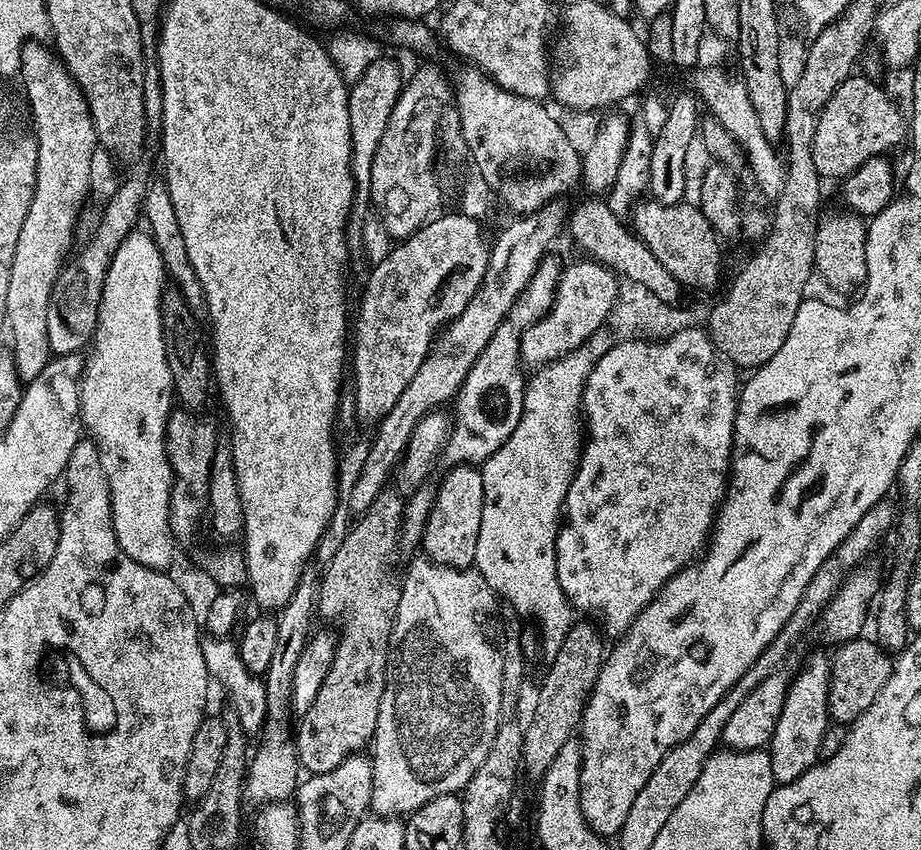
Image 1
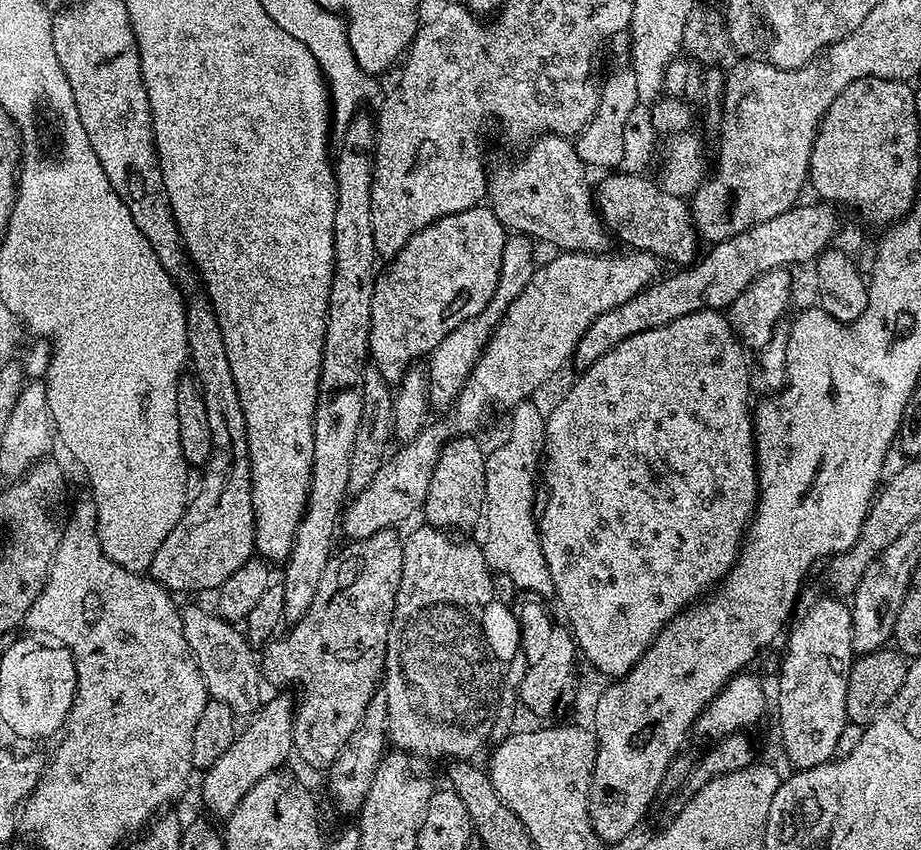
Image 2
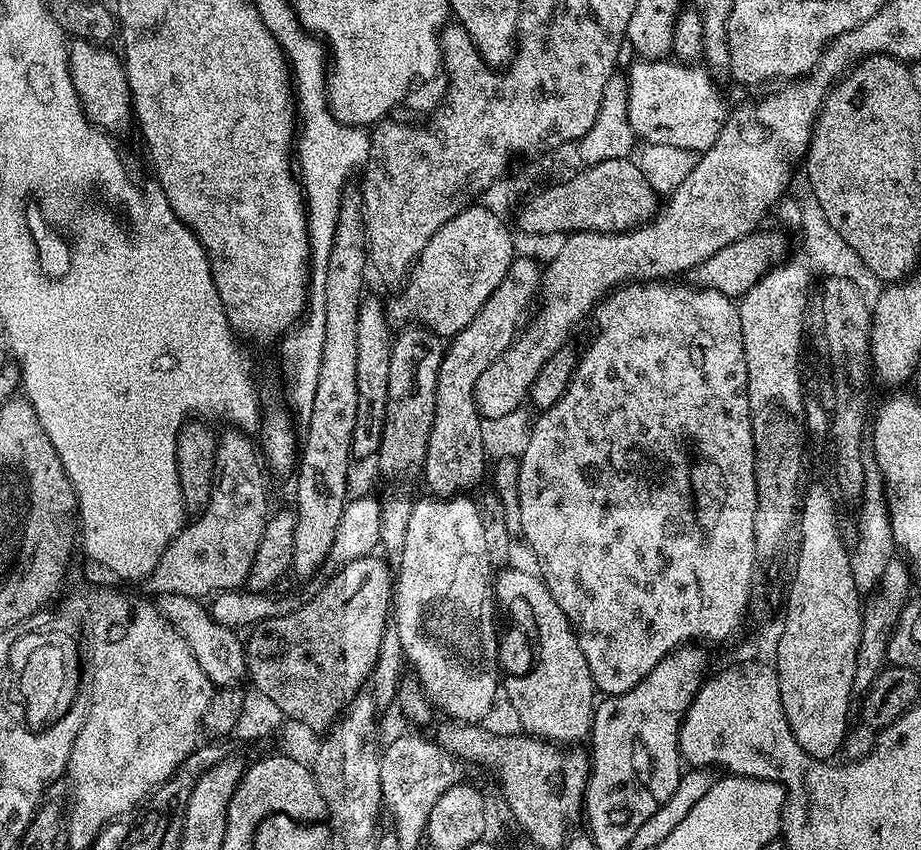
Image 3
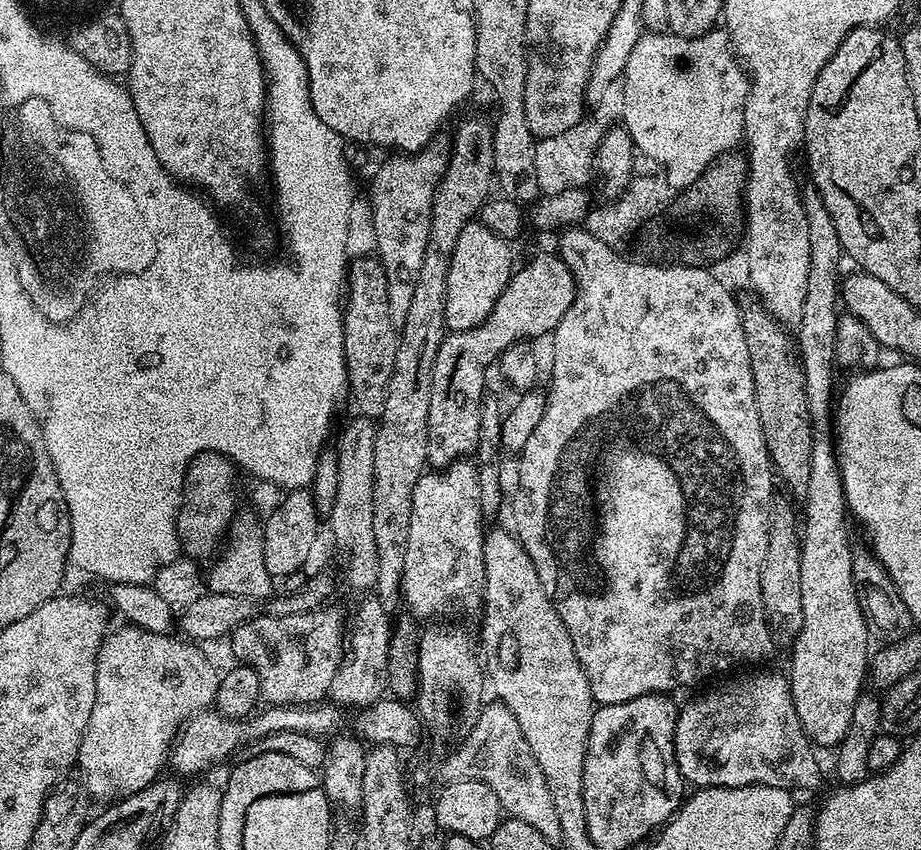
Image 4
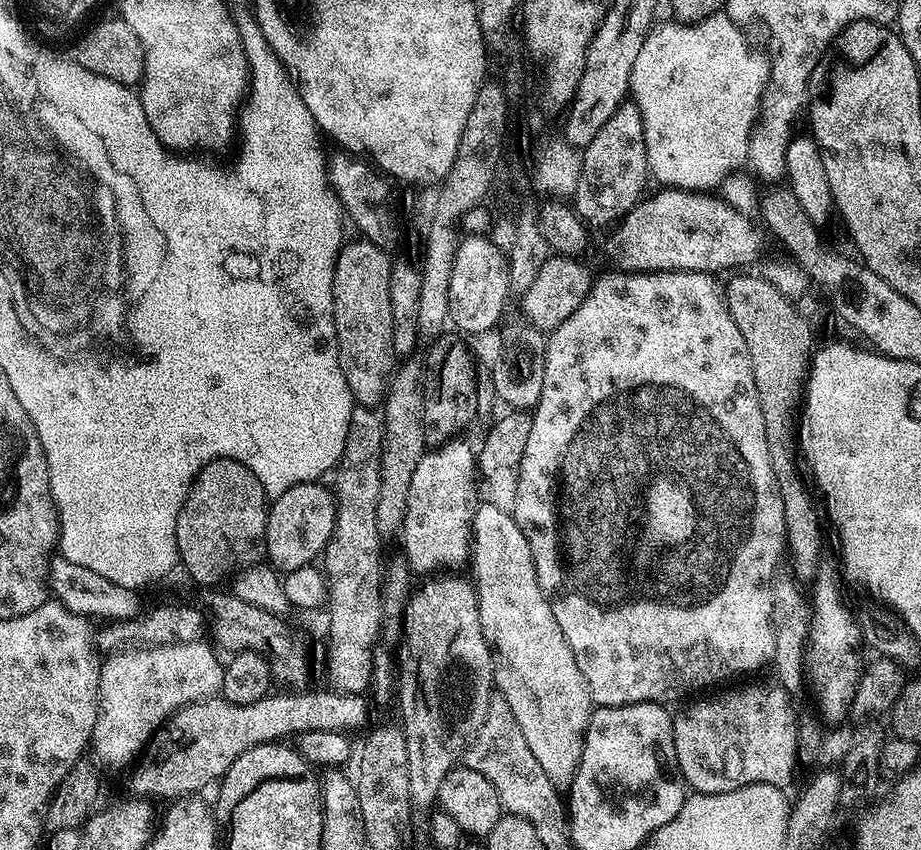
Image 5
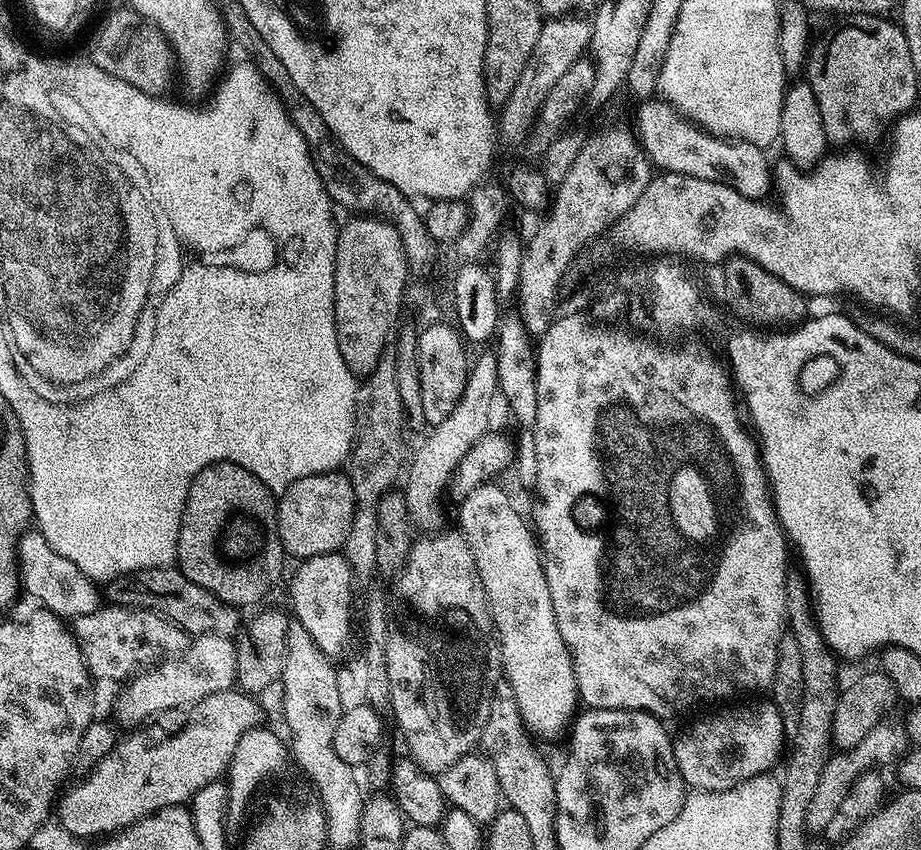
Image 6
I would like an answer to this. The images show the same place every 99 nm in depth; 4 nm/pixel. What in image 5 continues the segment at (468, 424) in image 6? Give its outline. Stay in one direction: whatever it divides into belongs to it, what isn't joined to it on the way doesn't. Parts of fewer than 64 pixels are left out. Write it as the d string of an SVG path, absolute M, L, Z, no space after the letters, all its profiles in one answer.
M453 438L437 444L431 450L425 451L424 457L414 470L414 478L410 478L410 494L406 502L406 514L402 525L404 532L404 547L402 553L408 559L413 573L433 573L442 570L446 564L460 564L469 559L472 542L472 519L476 513L478 497L476 484L478 480L478 452L470 441L465 438Z

